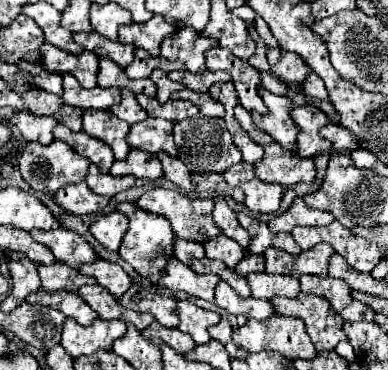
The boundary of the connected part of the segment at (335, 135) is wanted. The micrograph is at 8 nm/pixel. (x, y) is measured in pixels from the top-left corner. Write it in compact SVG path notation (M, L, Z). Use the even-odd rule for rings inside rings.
M327 123L321 129L321 135L331 141L335 151L353 151L353 149L357 149L357 139L353 139L353 135L349 135L343 127L339 127L335 123Z

